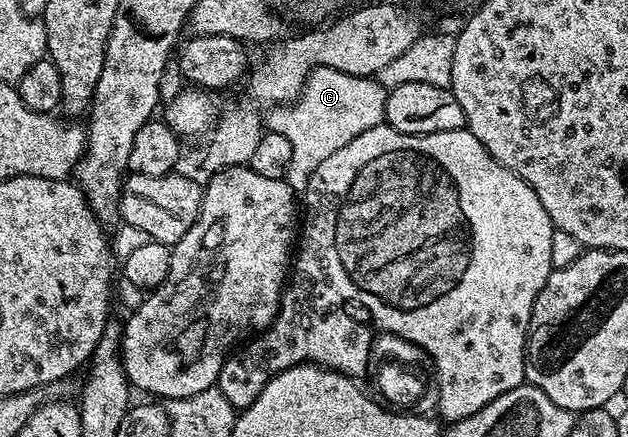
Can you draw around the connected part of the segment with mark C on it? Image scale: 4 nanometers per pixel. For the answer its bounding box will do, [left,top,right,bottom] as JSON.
[264,65,388,195]

